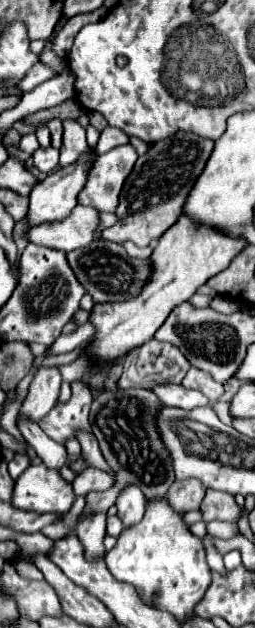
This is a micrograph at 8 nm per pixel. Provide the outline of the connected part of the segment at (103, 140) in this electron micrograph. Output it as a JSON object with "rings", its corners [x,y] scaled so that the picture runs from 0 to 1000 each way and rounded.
{"rings":[[[420,201],[396,212],[384,228],[373,234],[376,247],[400,247],[451,232],[498,229],[506,218],[463,204]]]}

